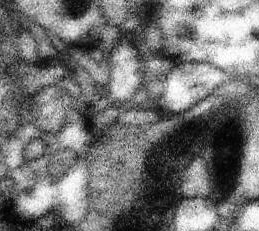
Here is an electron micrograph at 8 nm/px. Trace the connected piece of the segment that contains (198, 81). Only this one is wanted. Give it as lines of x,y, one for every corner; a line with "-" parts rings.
203,63
175,64
164,85
162,105
165,112
185,112
211,96
229,80
225,70

